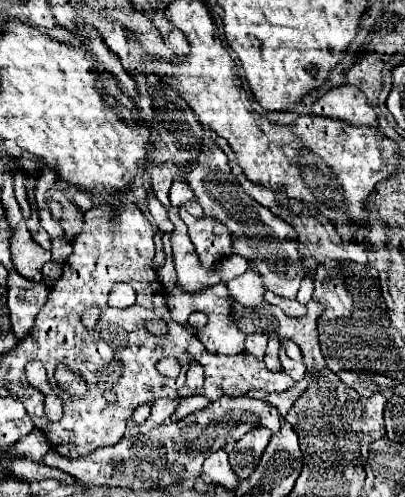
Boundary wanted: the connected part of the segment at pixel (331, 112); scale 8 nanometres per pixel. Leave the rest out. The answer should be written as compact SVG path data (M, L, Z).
M350 84L330 88L312 104L312 112L318 116L346 120L350 124L376 126L376 112L366 102L364 92Z

